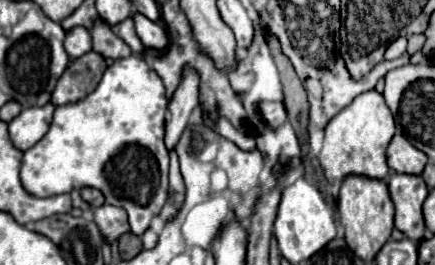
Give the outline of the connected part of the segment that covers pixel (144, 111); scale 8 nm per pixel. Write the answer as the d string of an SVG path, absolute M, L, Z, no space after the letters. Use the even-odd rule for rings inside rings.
M131 55L131 57L125 57L125 59L117 59L111 67L107 67L107 71L103 73L101 83L97 85L97 89L93 93L89 93L85 99L81 99L77 103L63 105L63 107L55 109L53 123L51 123L47 135L37 145L27 149L25 155L23 155L23 165L21 165L21 183L23 183L23 187L35 197L51 197L51 195L57 195L57 193L69 193L72 188L78 190L83 187L99 189L105 195L107 205L117 205L117 207L127 211L131 233L133 235L143 235L149 229L151 219L161 213L161 209L167 201L167 195L169 195L169 151L165 149L165 113L167 113L167 105L169 105L169 101L165 97L165 85L161 81L161 77L157 77L157 71L151 69L151 65L143 57Z

